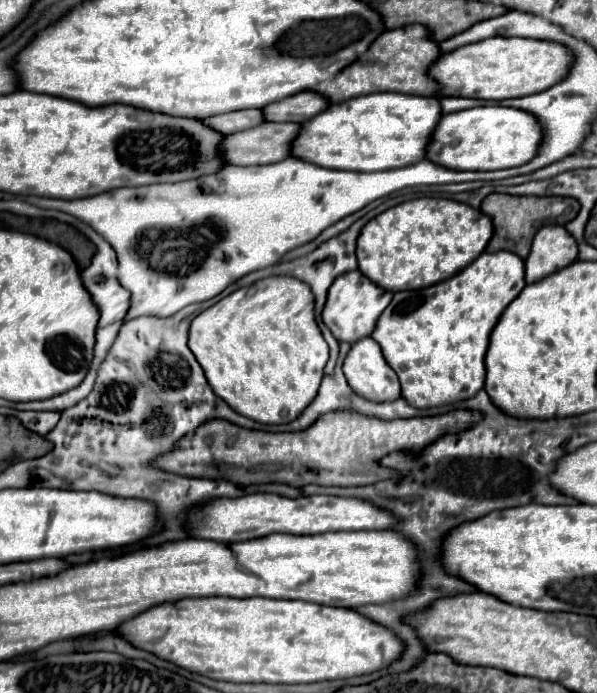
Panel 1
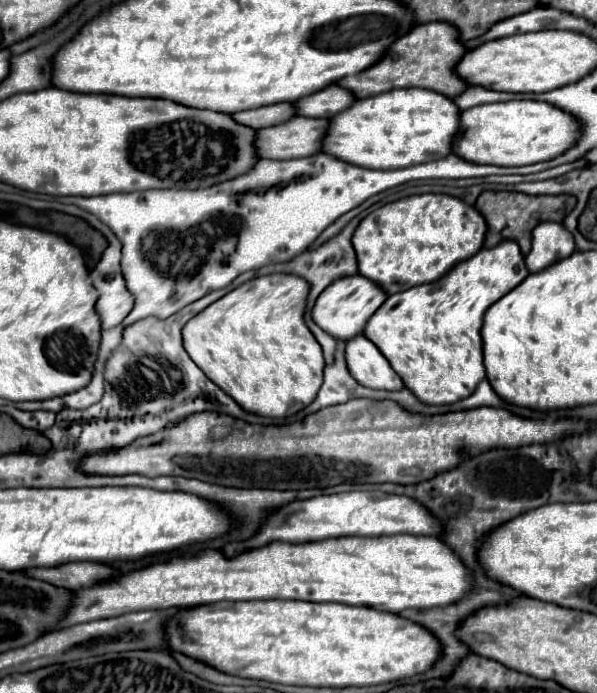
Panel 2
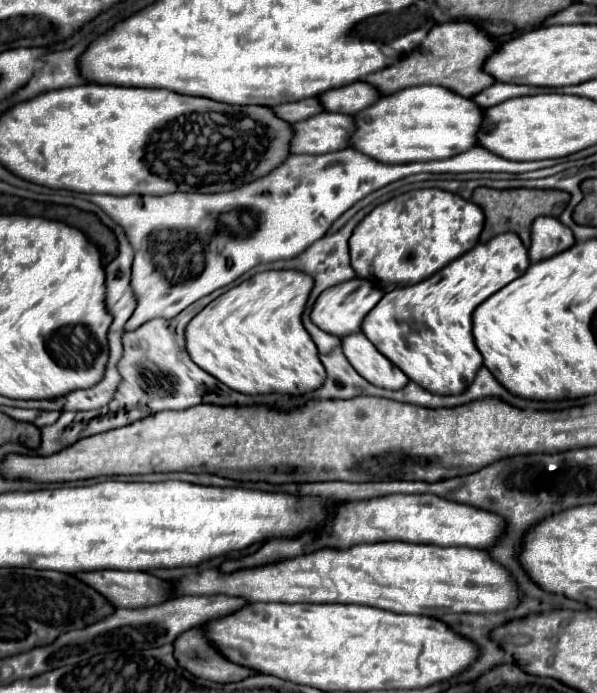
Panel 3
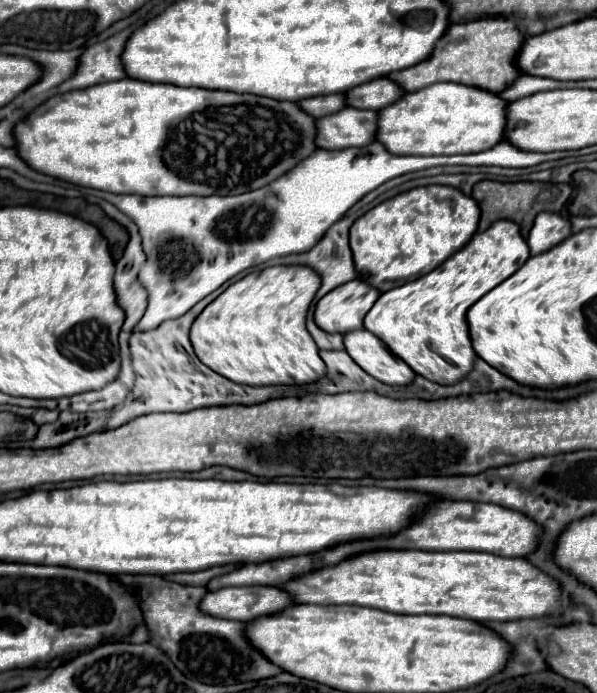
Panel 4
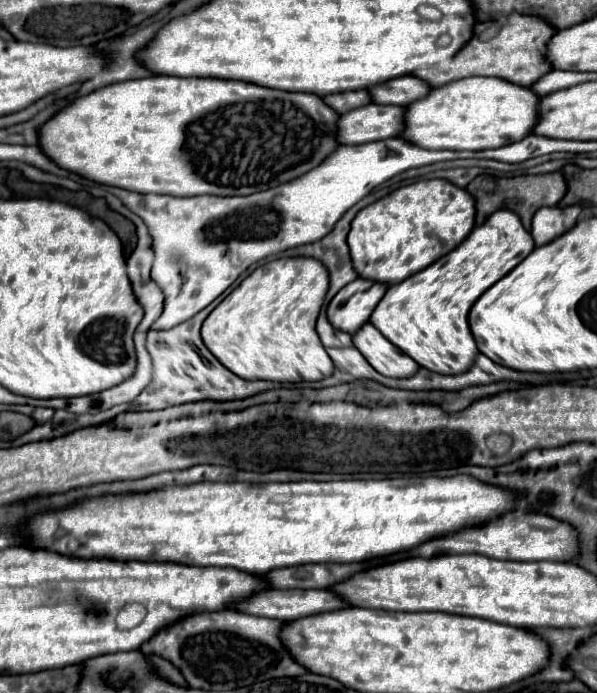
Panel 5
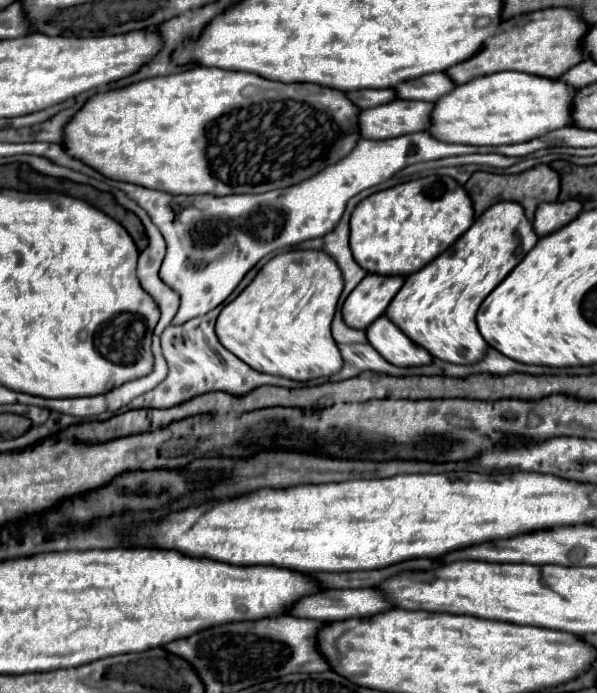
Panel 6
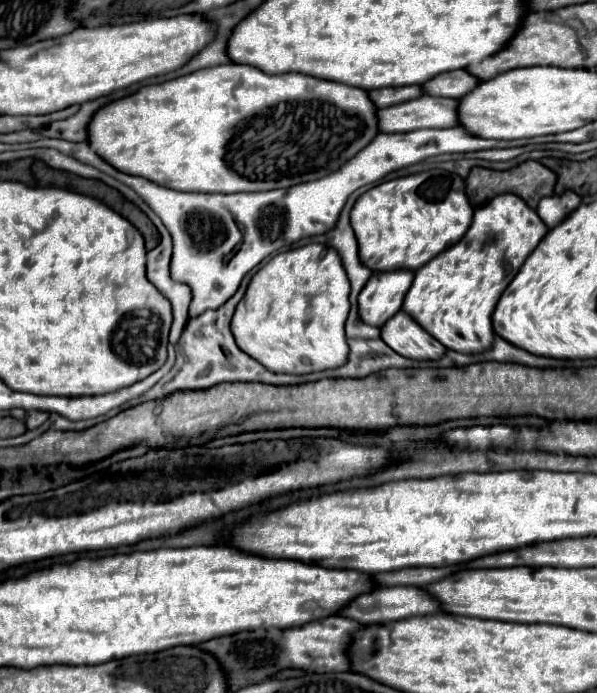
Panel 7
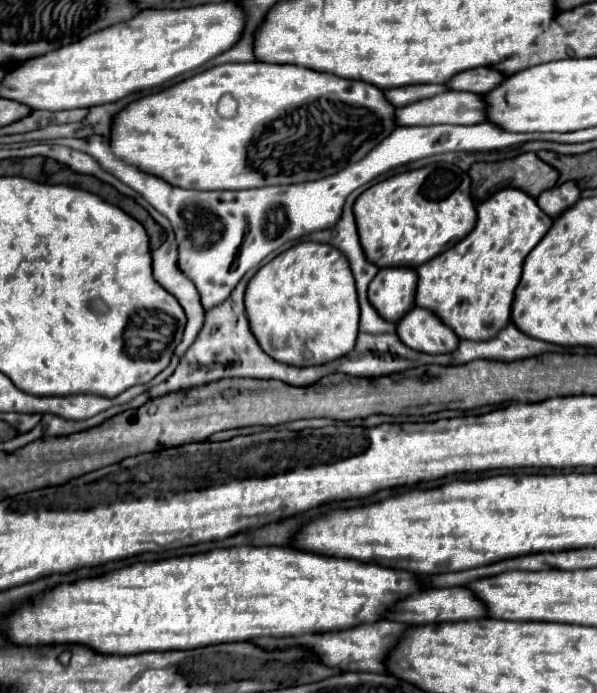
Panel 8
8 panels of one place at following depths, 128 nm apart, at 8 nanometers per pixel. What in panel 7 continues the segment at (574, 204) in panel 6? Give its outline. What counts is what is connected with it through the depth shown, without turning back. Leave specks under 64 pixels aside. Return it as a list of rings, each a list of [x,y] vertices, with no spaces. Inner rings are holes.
[[[566,190],[562,196],[546,196],[540,200],[536,212],[544,220],[548,228],[554,228],[560,224],[572,210],[580,206],[580,196],[574,190]]]

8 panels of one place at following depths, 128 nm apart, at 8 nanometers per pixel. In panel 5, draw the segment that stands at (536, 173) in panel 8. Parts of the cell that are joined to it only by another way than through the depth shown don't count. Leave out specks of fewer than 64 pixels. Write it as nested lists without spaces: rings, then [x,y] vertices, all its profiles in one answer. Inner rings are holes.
[[[560,172],[550,174],[536,174],[536,176],[518,176],[518,178],[488,178],[488,176],[476,176],[466,190],[476,200],[476,224],[482,224],[494,210],[508,208],[514,210],[520,218],[526,230],[530,230],[532,216],[542,206],[556,206],[560,198],[566,194],[566,182]]]

